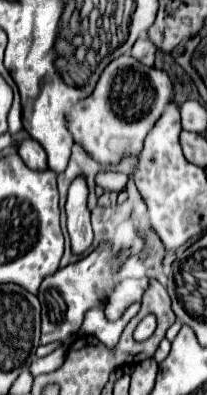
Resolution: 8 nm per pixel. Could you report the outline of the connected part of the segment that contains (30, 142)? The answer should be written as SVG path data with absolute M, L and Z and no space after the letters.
M25 138L19 144L19 156L33 170L47 170L47 156L45 156L45 150L41 148L41 144L37 140Z

